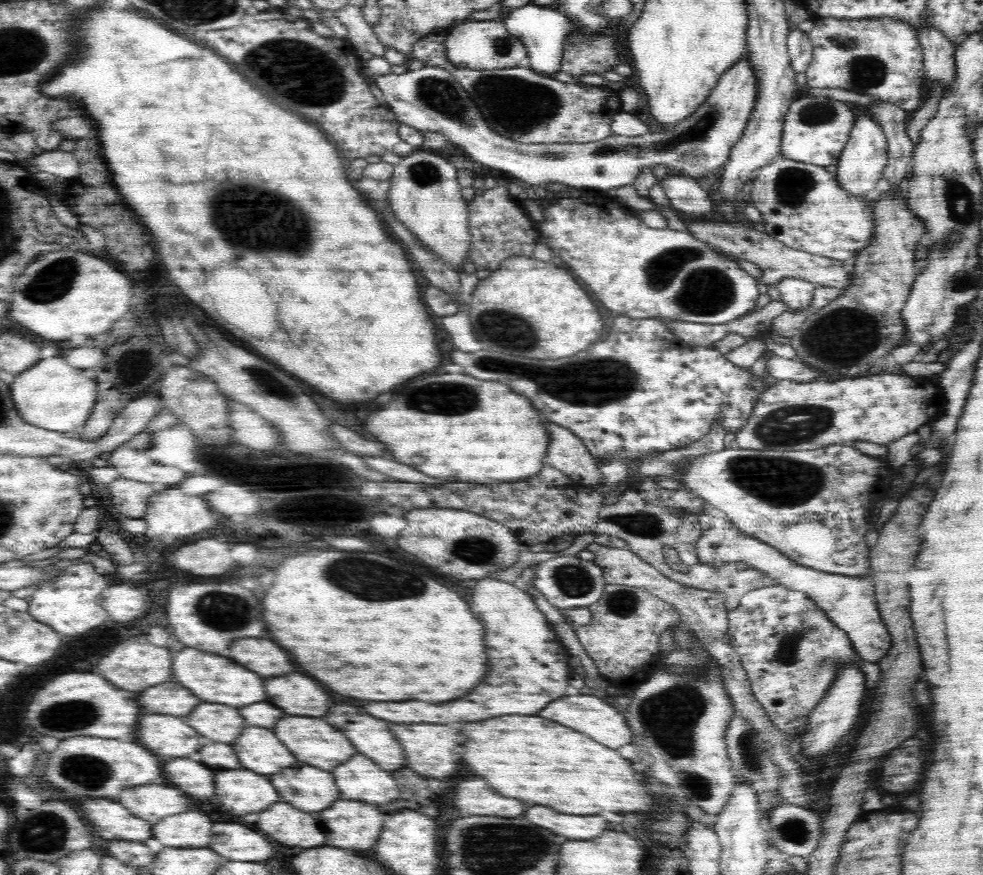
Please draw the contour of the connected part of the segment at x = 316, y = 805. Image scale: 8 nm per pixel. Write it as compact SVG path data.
M296 762L292 768L280 770L278 774L270 776L270 782L274 784L282 800L304 812L324 810L338 800L334 776L314 766Z

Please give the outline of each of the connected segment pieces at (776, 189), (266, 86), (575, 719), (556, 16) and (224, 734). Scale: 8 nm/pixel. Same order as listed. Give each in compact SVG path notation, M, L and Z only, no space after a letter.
M778 156L756 171L752 184L751 204L762 213L765 232L786 246L843 261L856 258L872 238L874 221L871 202L875 199L874 195L852 196L840 188L836 175L828 172L826 167Z
M271 7L269 11L260 11L254 16L244 16L240 26L232 30L214 30L204 36L204 44L212 48L216 54L226 56L228 62L236 66L236 70L254 82L264 94L276 102L278 106L292 110L300 116L308 116L306 120L314 120L316 124L326 130L326 136L336 142L340 154L349 161L354 158L365 158L371 154L383 156L385 152L393 152L405 157L415 151L415 147L402 141L398 136L398 127L401 122L389 110L383 97L372 95L370 87L364 82L361 73L361 59L356 55L352 43L335 37L320 37L311 29L311 21L302 15L290 15L286 9Z
M573 692L550 702L546 708L543 708L544 712L540 712L540 716L548 718L548 720L554 720L558 724L570 726L570 728L574 728L574 730L590 736L592 740L596 740L596 742L600 742L600 744L616 750L616 748L620 748L624 744L630 744L632 738L634 738L634 734L630 730L632 726L626 724L624 716L612 704L614 702L608 702L606 699L596 697L595 695Z
M530 2L520 8L510 10L502 20L511 35L514 35L527 48L527 65L538 74L550 76L565 69L565 44L567 34L573 24L555 6L535 5Z
M202 702L188 716L188 726L198 730L202 736L216 742L234 742L246 728L244 718L236 708Z

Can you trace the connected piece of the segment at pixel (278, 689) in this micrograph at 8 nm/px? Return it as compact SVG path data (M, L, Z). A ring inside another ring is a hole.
M292 674L286 680L268 684L268 692L280 696L278 706L294 716L324 716L332 704L330 694L312 678Z

